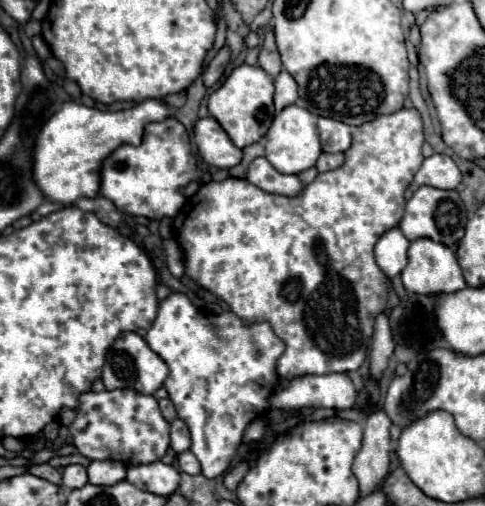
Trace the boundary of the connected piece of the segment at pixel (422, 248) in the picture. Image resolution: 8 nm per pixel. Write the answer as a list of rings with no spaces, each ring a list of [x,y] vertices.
[[[416,239],[410,243],[408,265],[402,269],[402,281],[408,293],[418,293],[418,295],[444,295],[444,293],[448,295],[466,287],[456,255],[446,245],[430,239]]]

